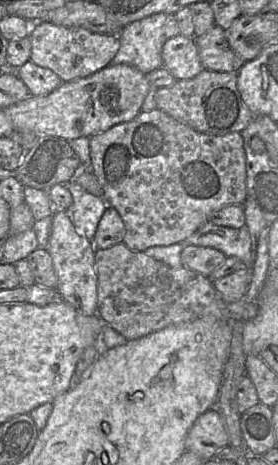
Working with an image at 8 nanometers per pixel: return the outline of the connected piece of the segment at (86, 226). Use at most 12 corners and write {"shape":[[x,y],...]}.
{"shape":[[73,181],[68,209],[78,234],[92,242],[108,205]]}

